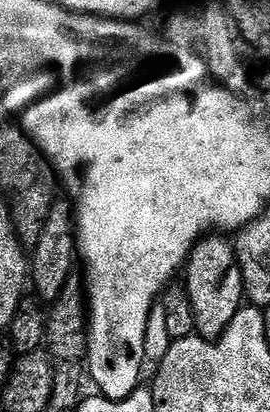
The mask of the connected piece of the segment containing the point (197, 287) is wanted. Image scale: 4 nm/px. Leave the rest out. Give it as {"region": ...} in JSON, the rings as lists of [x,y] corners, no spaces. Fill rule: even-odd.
{"region":[[[213,234],[206,235],[189,255],[183,269],[184,276],[183,287],[189,295],[191,310],[195,312],[196,335],[205,340],[218,340],[227,330],[231,318],[235,318],[235,314],[239,314],[246,303],[244,278],[240,272],[234,241]]]}

